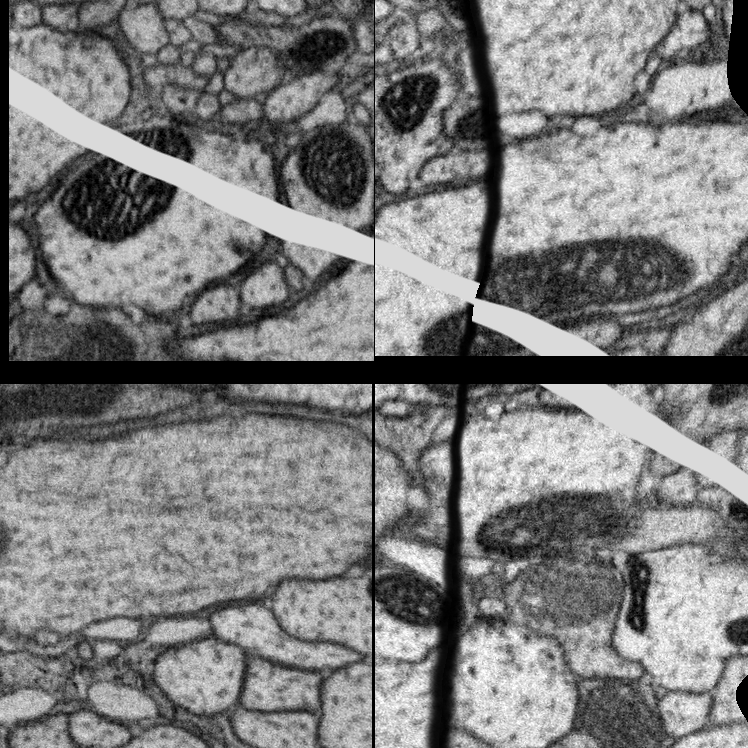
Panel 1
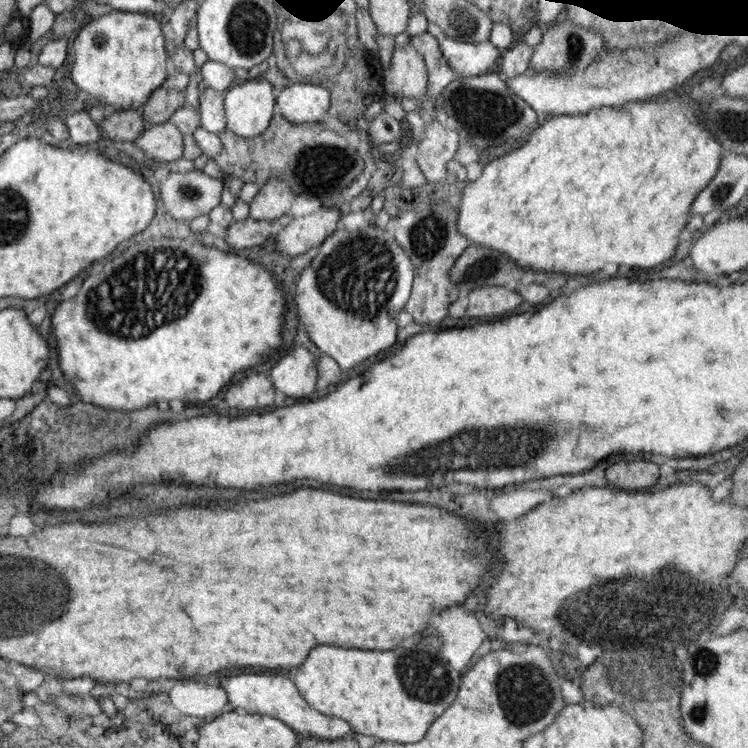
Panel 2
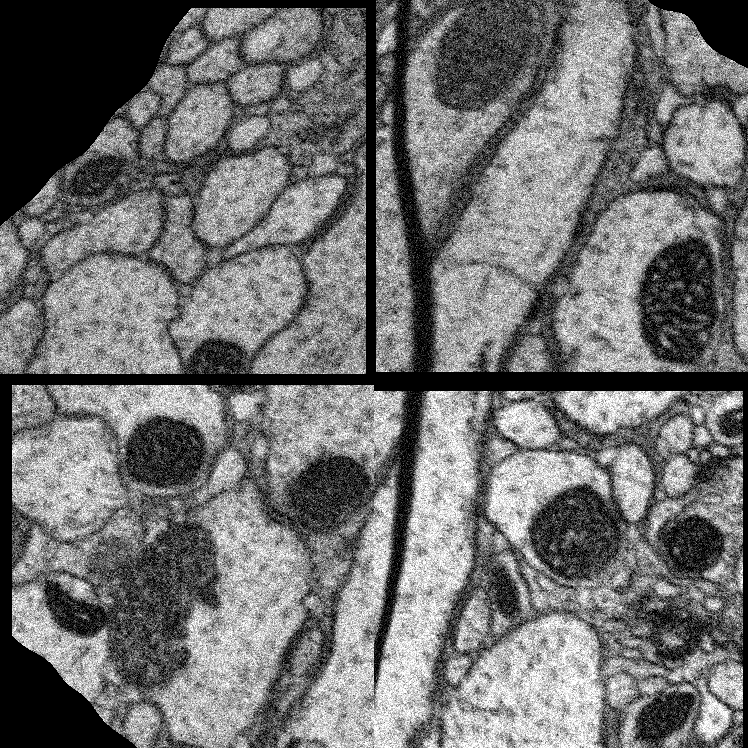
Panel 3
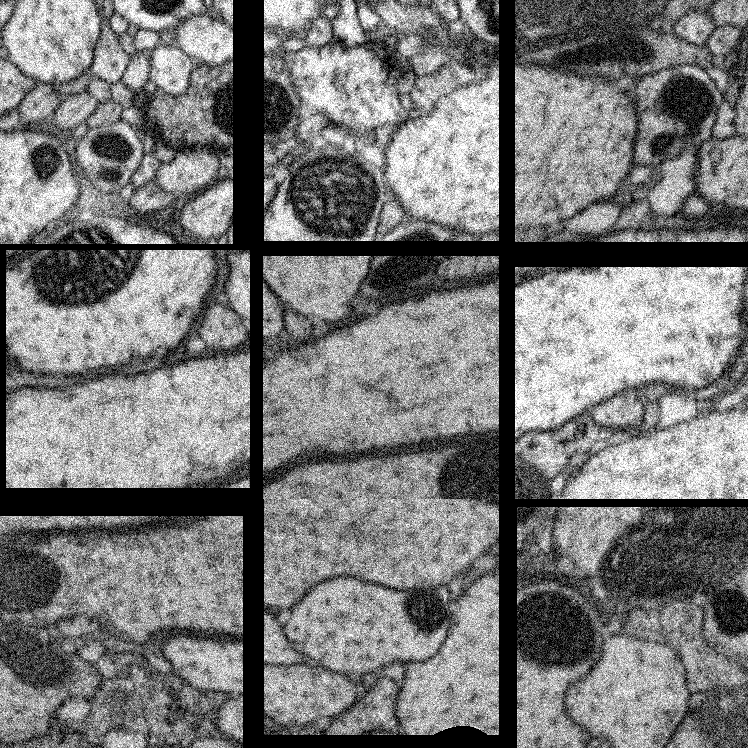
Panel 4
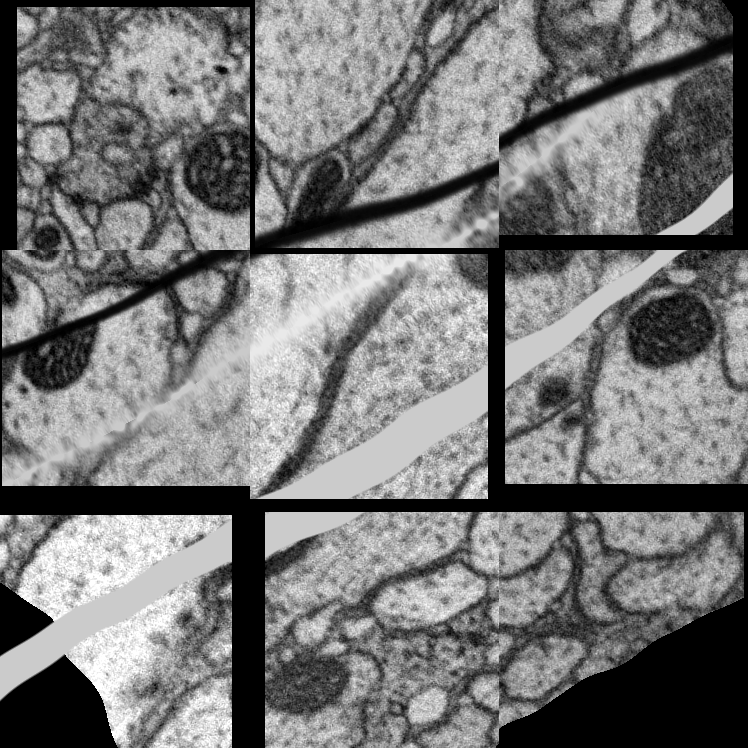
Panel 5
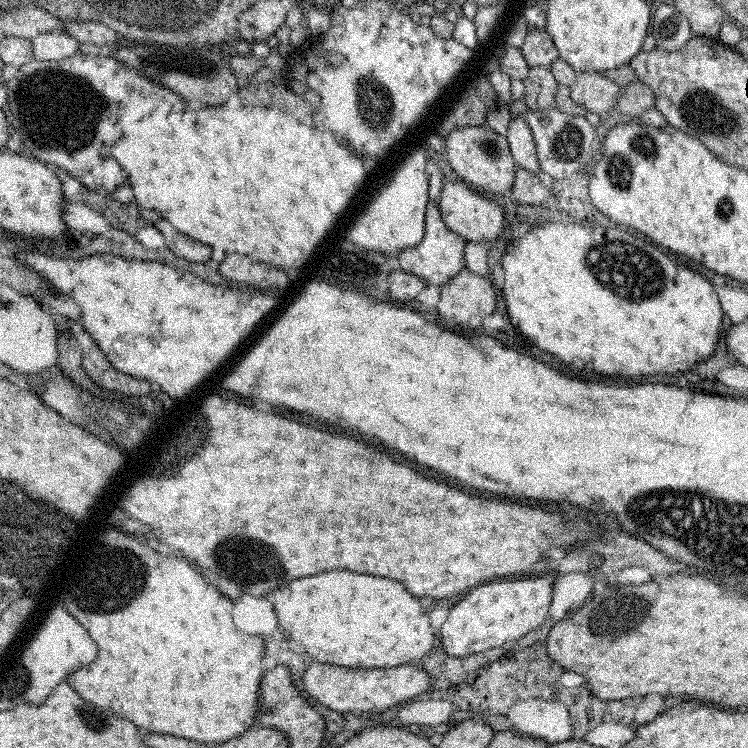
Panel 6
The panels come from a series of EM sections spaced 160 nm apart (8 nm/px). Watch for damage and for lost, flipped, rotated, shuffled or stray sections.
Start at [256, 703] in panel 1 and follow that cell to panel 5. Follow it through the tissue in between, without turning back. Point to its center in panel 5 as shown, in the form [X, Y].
[599, 565]

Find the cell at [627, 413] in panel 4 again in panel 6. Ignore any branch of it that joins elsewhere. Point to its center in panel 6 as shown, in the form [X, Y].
[102, 373]

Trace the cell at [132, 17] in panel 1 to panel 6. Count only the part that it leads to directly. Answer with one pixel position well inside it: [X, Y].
[594, 92]

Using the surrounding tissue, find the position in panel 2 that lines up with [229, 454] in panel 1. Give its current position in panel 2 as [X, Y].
[262, 520]

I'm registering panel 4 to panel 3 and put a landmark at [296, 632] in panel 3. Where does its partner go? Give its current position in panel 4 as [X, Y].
[607, 438]

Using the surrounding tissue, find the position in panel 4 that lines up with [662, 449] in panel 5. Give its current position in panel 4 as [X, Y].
[489, 693]

